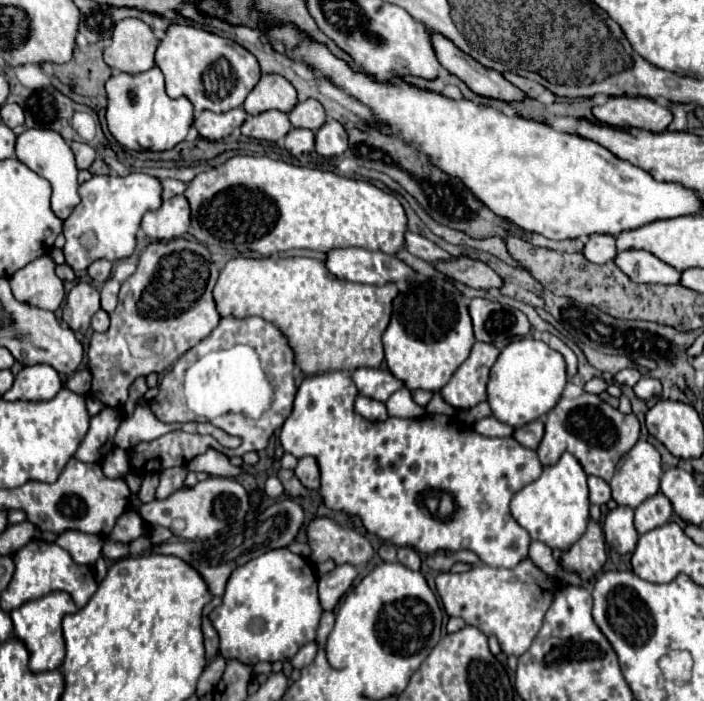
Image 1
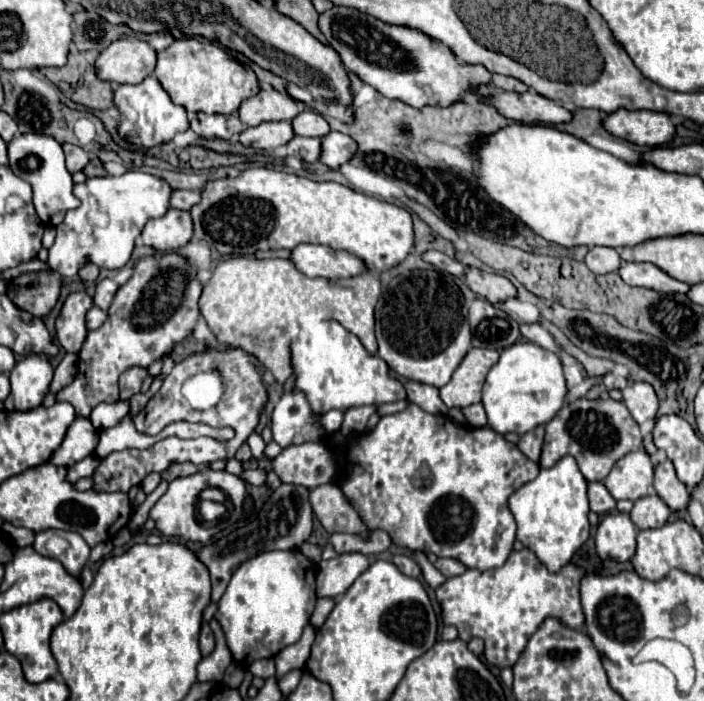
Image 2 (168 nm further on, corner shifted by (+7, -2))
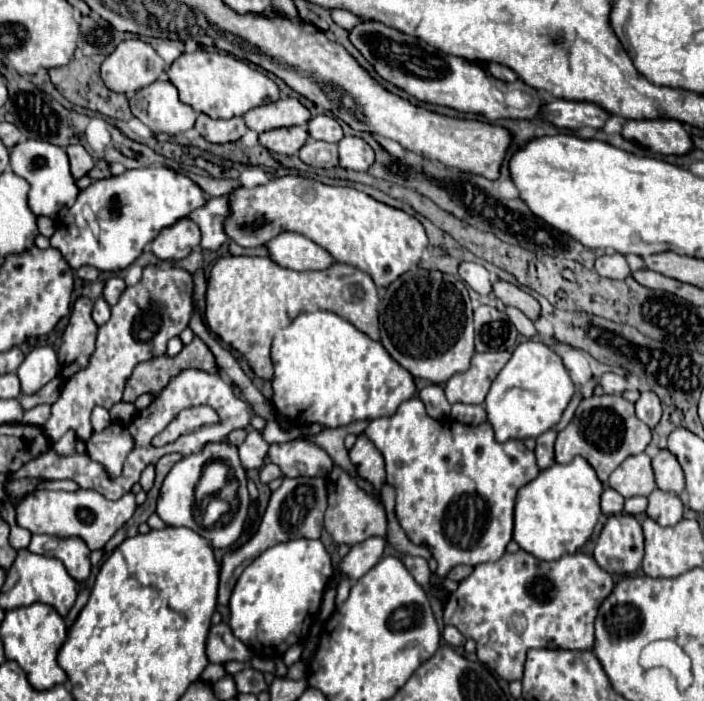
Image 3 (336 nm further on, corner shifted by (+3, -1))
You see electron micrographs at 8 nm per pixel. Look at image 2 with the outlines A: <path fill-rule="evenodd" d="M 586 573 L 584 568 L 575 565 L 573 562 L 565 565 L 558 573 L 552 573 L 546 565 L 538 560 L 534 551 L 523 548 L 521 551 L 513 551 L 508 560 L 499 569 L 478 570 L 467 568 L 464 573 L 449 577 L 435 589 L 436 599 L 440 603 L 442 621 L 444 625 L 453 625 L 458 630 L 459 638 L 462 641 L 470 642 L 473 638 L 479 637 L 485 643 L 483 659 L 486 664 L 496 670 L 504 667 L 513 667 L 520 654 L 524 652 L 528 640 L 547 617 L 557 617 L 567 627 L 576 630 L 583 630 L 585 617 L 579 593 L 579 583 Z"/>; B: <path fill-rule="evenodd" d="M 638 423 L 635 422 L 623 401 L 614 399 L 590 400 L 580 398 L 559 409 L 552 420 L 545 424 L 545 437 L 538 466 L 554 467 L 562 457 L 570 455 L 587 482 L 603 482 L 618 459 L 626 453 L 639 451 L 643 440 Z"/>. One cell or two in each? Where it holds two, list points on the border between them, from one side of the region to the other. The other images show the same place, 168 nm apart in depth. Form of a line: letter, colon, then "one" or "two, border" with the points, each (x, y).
A: one
B: one

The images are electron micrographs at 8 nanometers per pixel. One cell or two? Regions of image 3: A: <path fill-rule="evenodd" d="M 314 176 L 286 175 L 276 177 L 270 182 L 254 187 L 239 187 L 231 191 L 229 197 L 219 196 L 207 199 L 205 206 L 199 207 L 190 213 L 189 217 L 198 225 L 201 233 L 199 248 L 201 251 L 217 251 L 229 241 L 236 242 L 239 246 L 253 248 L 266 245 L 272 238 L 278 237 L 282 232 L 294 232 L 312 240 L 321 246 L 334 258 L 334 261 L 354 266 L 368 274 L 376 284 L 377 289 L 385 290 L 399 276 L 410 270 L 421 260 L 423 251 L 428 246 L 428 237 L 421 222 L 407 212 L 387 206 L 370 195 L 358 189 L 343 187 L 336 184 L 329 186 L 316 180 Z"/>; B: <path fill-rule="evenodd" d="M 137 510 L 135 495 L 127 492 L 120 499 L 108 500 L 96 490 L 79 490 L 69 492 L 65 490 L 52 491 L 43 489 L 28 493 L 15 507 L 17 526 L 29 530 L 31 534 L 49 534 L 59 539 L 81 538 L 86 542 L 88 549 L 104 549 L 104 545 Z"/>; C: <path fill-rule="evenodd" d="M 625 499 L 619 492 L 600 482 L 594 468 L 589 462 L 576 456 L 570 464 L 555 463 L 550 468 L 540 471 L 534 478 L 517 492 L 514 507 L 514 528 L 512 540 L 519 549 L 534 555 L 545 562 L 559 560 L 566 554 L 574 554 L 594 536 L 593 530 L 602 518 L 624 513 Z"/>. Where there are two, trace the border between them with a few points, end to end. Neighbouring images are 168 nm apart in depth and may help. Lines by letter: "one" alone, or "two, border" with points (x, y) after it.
A: two, border (229, 197), (229, 213), (223, 223), (225, 234), (229, 240)
B: one
C: two, border (606, 486), (602, 490), (600, 497), (602, 517)

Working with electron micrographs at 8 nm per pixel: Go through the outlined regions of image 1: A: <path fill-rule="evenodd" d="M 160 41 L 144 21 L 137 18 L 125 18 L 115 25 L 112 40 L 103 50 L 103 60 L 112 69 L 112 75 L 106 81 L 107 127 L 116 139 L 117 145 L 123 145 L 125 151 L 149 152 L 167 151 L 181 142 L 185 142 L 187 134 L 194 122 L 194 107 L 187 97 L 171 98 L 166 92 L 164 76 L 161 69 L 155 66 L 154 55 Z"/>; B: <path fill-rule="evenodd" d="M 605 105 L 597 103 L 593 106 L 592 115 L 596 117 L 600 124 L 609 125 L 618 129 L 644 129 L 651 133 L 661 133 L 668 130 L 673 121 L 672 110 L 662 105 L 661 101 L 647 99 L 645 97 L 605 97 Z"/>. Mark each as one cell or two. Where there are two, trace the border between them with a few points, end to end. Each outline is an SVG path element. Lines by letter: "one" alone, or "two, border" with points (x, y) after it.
A: two, border (154, 66), (136, 75), (116, 69), (112, 70)
B: one

